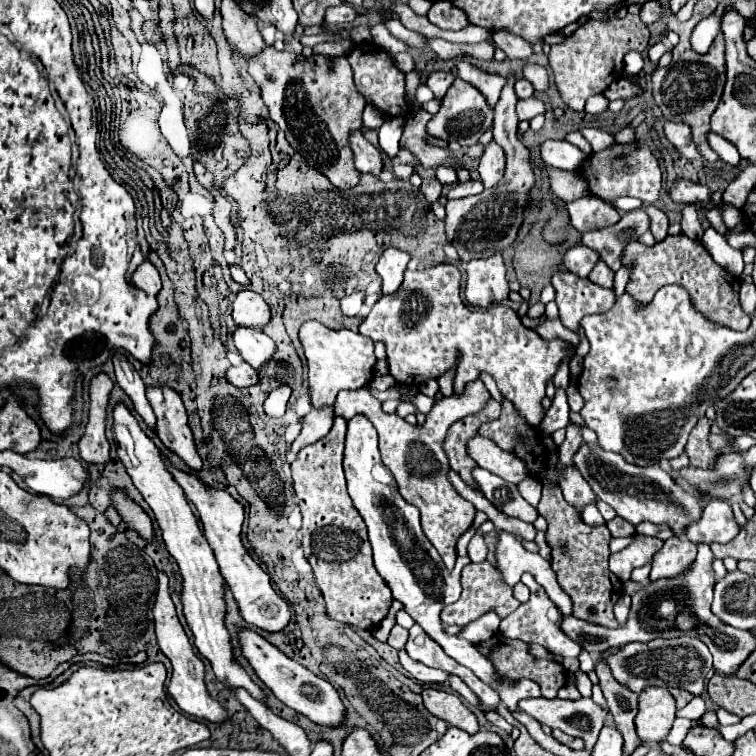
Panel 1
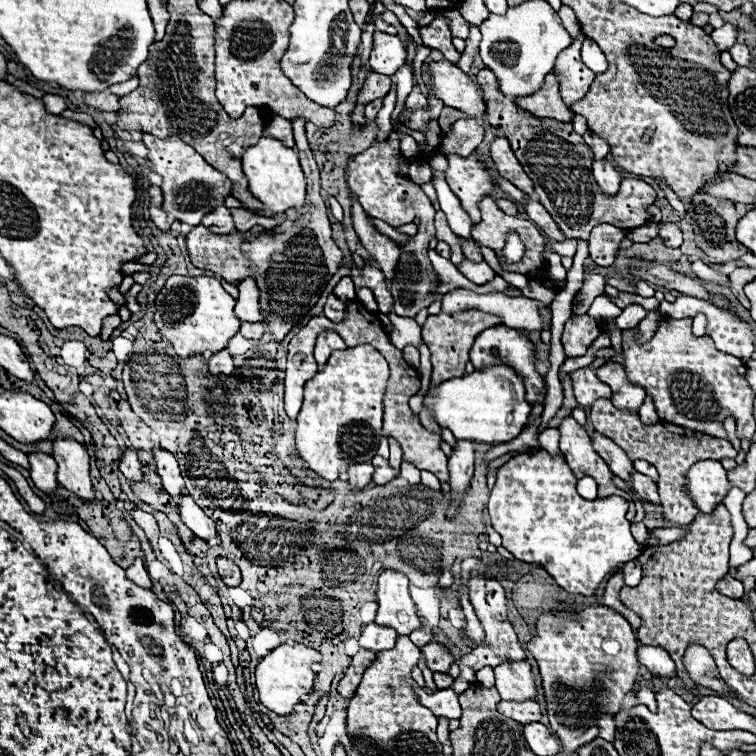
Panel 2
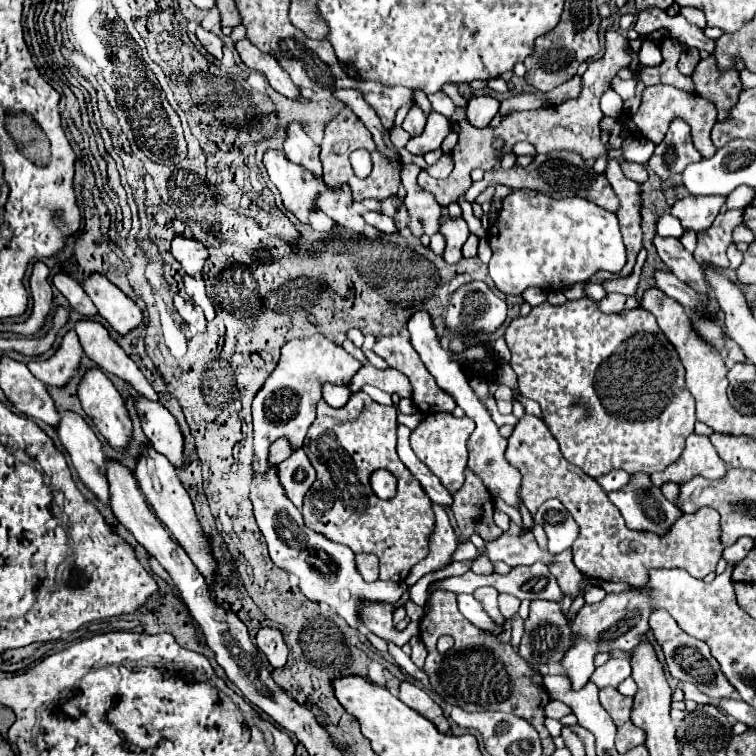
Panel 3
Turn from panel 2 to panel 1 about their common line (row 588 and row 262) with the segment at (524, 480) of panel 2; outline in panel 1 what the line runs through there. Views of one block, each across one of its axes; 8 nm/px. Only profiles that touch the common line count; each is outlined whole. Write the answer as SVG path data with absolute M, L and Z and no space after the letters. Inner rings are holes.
M574 246L564 256L564 266L568 270L572 270L574 274L580 274L582 278L586 278L590 274L590 270L594 268L596 262L598 262L596 252L588 250L586 246Z

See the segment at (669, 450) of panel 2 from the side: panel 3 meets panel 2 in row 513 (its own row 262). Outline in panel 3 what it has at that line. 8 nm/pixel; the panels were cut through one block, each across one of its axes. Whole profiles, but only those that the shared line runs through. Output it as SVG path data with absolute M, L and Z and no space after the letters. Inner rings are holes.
M654 236L654 246L658 250L658 256L662 258L662 262L668 266L668 270L680 278L682 282L686 282L688 286L692 286L692 290L696 290L698 294L708 296L710 294L710 286L704 278L702 266L696 262L696 258L680 244L678 238L662 238L662 236Z

